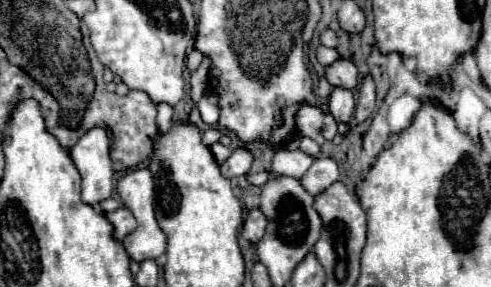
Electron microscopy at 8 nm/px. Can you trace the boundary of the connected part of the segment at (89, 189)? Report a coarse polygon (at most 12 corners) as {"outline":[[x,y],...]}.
{"outline":[[90,129],[70,157],[82,201],[110,199],[114,169],[108,133]]}

